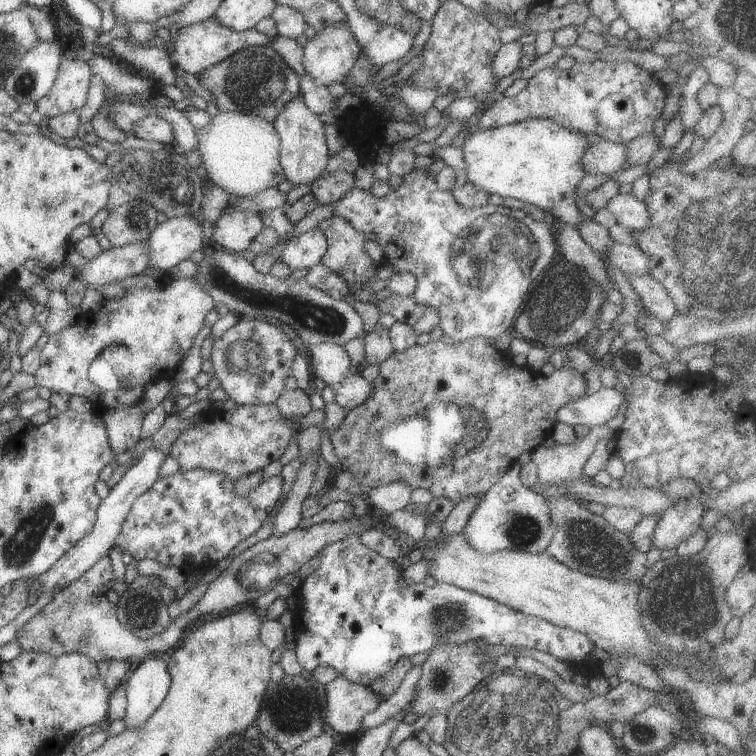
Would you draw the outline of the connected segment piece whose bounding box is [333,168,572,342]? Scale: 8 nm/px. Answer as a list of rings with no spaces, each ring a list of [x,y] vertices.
[[[415,168],[404,175],[402,184],[383,198],[374,196],[370,190],[350,187],[343,197],[333,202],[334,215],[344,217],[367,240],[382,246],[388,270],[391,265],[395,274],[410,272],[416,277],[415,292],[410,297],[418,304],[436,309],[443,334],[457,341],[478,337],[495,342],[516,322],[524,302],[544,278],[544,269],[553,265],[572,266],[564,254],[558,252],[550,219],[537,222],[520,209],[490,203],[474,208],[462,206],[453,191],[442,190],[435,176],[425,168]]]

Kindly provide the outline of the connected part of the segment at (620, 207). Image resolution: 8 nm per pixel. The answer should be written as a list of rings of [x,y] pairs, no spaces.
[[[632,193],[615,194],[605,207],[615,214],[618,223],[631,231],[644,230],[648,226],[648,209]]]

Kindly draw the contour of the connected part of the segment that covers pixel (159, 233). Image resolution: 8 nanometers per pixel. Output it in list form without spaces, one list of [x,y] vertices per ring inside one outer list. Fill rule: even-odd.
[[[180,215],[170,217],[165,222],[158,223],[149,236],[149,266],[161,272],[176,266],[182,260],[187,260],[195,250],[201,250],[204,246],[204,228],[202,222],[192,215]]]

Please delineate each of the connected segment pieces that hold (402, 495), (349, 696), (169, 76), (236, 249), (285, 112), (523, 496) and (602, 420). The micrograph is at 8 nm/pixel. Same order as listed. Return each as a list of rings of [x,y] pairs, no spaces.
[[[399,480],[369,489],[367,501],[372,509],[388,516],[411,502],[412,491],[413,488],[407,482]]]
[[[338,676],[322,690],[324,719],[335,734],[354,734],[362,730],[366,714],[376,710],[381,698],[368,686]]]
[[[126,39],[113,40],[110,47],[120,57],[120,63],[129,64],[135,70],[144,69],[154,76],[160,84],[175,84],[174,64],[170,58],[167,48],[150,47],[132,48]]]
[[[226,211],[213,224],[216,246],[236,254],[248,255],[252,241],[264,228],[261,216],[250,211]]]
[[[303,94],[297,99],[289,100],[272,124],[281,138],[279,159],[285,178],[295,187],[318,178],[325,171],[330,158],[325,124],[320,121],[320,117],[316,113],[306,107]]]
[[[514,462],[504,473],[504,476],[493,484],[478,503],[476,510],[469,516],[467,525],[463,529],[469,545],[480,553],[492,554],[501,550],[518,550],[525,553],[544,553],[555,535],[555,524],[551,521],[551,508],[549,502],[532,488],[526,488],[520,480],[519,462]]]
[[[602,387],[591,395],[584,395],[574,402],[565,404],[557,412],[557,420],[576,426],[601,427],[614,418],[624,402],[623,391],[615,387]]]

